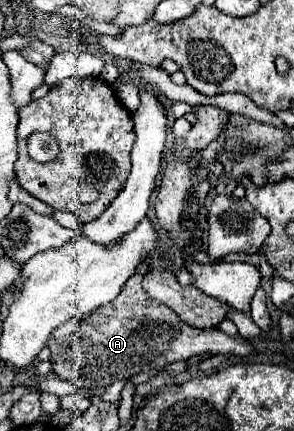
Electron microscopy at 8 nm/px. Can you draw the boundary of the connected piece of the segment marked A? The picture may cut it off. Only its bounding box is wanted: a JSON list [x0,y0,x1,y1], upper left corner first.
[46,273,254,391]

